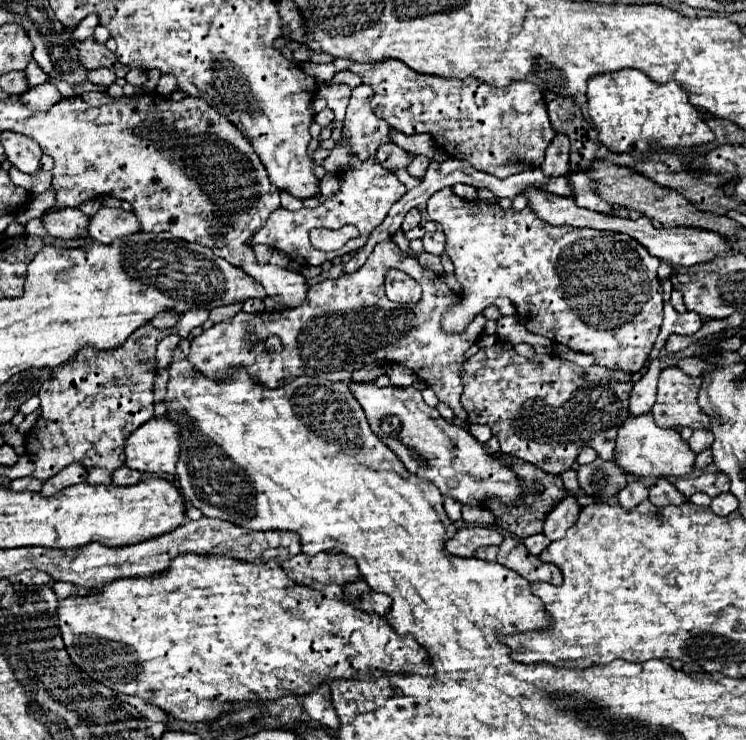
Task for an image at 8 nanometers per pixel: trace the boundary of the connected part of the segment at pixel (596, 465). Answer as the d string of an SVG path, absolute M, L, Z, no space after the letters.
M599 457L593 463L581 465L577 469L577 477L581 489L587 495L601 497L601 501L607 501L627 485L625 471L615 461L603 461Z

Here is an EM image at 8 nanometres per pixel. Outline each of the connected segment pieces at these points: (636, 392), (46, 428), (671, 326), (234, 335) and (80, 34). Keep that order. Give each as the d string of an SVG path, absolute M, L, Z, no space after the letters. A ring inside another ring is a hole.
M653 359L647 373L635 383L633 391L631 391L631 403L629 409L633 415L643 415L647 411L651 411L651 407L655 405L655 393L657 393L657 377L661 373L661 361Z
M191 309L185 311L175 329L155 329L155 327L139 327L129 335L129 339L115 349L97 349L97 347L83 347L73 359L53 369L53 375L41 385L39 399L41 399L41 417L25 435L25 447L29 459L35 463L33 477L39 481L47 481L63 467L71 463L81 463L87 471L89 485L111 485L111 475L115 469L123 467L123 439L135 427L141 427L145 421L153 417L153 379L155 379L155 349L159 341L169 335L177 333L181 337L189 337L191 329L203 325L207 321L205 309Z
M665 303L665 319L663 319L663 327L661 327L661 333L659 333L659 339L655 343L657 349L661 349L667 341L669 335L673 333L679 333L679 335L693 335L701 329L705 321L693 313L693 311L687 311L687 313L677 313L671 303Z
M381 241L375 245L361 269L313 285L307 293L307 301L295 309L263 313L239 311L235 317L211 325L191 339L191 353L187 359L203 371L203 375L215 379L223 379L233 367L243 365L265 387L281 387L299 375L345 381L351 371L361 369L361 365L371 361L401 363L415 371L435 391L439 401L447 403L455 411L455 417L465 423L467 411L459 403L463 391L461 369L465 363L465 351L479 339L487 319L479 313L463 333L443 333L440 328L441 297L445 297L445 281L439 275L421 267L393 241ZM391 267L401 269L421 285L423 295L413 307L391 303L385 297L383 277ZM271 333L281 337L281 353L265 351L263 343ZM247 335L255 335L259 341L251 343L245 339Z
M89 15L89 17L85 17L73 31L71 31L71 37L73 39L77 39L77 41L83 41L83 39L87 39L87 37L91 37L93 35L93 29L97 27L97 23L99 23L99 19L95 17L95 15Z

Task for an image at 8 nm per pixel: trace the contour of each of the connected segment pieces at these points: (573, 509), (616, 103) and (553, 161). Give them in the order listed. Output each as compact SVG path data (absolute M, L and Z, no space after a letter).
M573 495L563 497L559 503L555 503L555 507L545 515L545 523L543 523L543 535L549 537L551 541L563 539L563 535L567 533L567 529L575 523L577 515L579 515L581 507L577 503L577 499Z
M621 69L589 77L587 107L599 139L615 153L629 151L641 155L651 147L693 147L715 139L701 111L689 103L689 97L675 81L657 85L639 69Z
M559 133L547 147L541 171L545 177L559 177L569 171L569 141L563 133Z

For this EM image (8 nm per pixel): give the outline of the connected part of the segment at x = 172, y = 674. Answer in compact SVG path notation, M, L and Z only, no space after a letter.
M181 553L177 555L169 569L151 577L129 577L107 583L105 587L91 589L85 595L71 595L59 601L59 631L65 641L65 649L85 673L97 679L101 685L111 687L115 693L135 695L143 701L163 709L169 717L181 721L211 721L221 715L221 705L225 701L267 701L283 697L285 693L305 695L311 693L325 679L335 677L379 677L383 671L409 671L419 675L431 675L431 667L427 667L427 653L411 635L397 635L395 629L377 613L367 613L351 607L343 599L343 589L335 583L325 585L323 589L313 589L307 585L293 583L287 579L285 571L279 567L275 559L269 561L241 561L231 555L197 555L197 553Z

